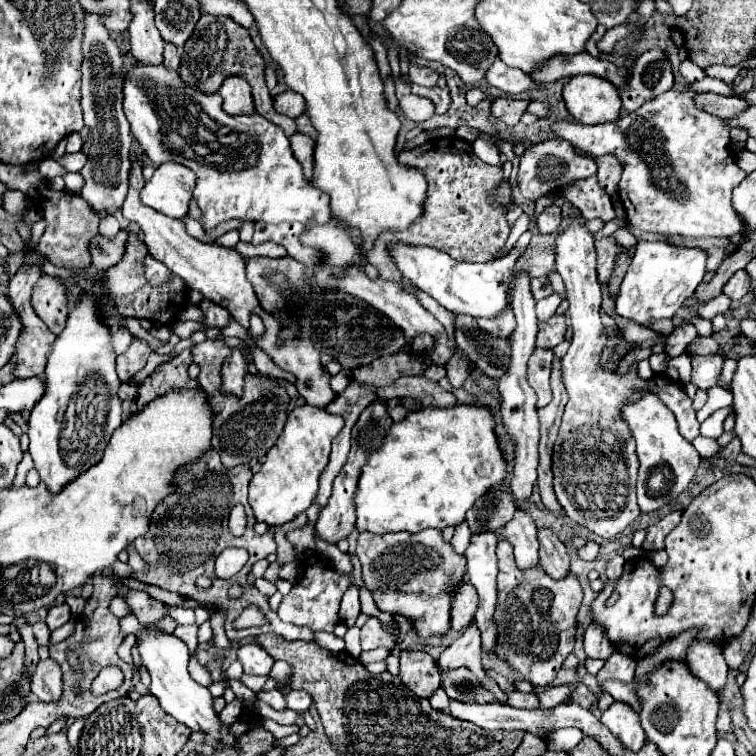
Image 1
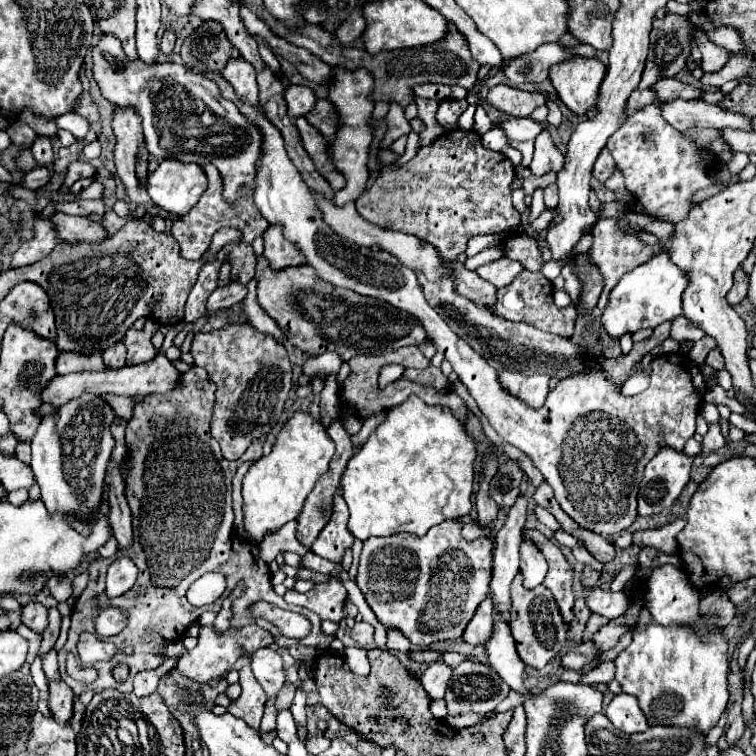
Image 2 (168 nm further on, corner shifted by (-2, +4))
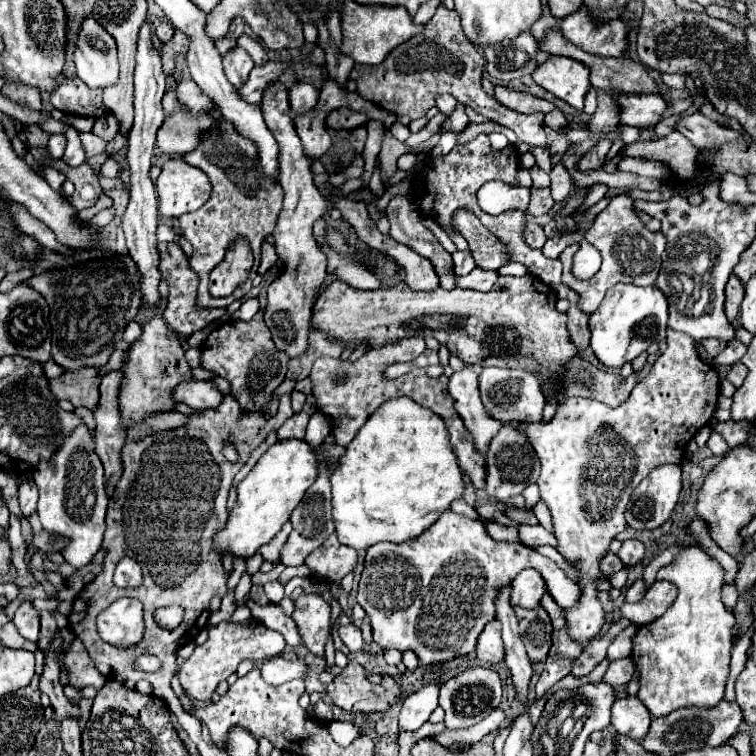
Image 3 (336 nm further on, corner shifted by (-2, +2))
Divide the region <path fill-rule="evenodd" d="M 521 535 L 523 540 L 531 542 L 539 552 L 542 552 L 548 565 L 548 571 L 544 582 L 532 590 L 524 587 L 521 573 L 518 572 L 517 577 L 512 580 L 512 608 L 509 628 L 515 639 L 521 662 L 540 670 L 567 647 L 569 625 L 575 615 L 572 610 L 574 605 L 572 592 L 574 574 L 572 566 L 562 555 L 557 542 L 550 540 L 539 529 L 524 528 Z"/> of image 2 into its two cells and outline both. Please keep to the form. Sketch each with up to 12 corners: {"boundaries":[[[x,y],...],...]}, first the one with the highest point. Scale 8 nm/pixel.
{"boundaries":[[[524,528],[523,540],[548,565],[542,585],[550,590],[563,621],[575,615],[572,566],[557,542],[539,529]],[[519,572],[509,628],[524,665],[543,669],[567,647],[569,624],[542,584]]]}

